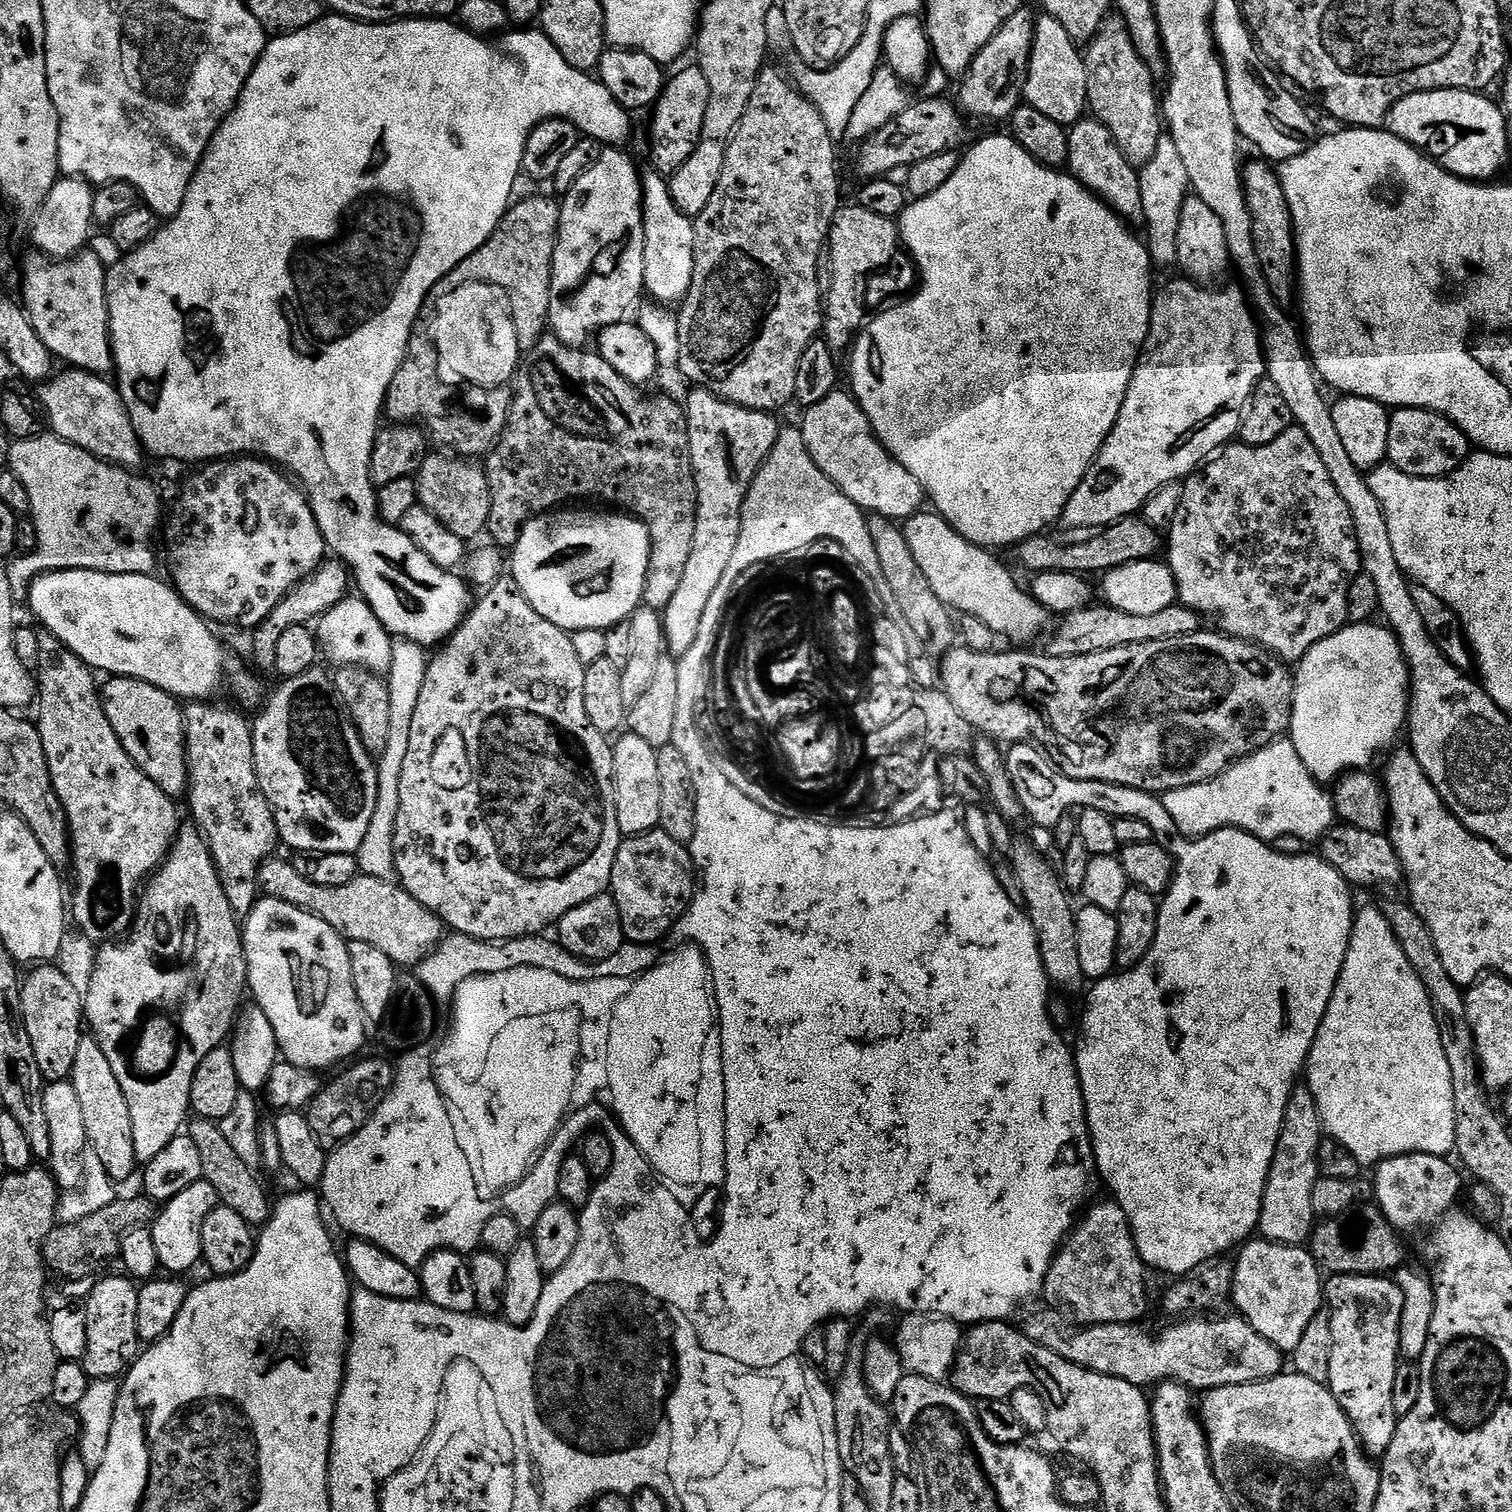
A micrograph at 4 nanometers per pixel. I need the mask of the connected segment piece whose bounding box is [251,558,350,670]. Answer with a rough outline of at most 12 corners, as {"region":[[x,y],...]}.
{"region":[[325,559],[251,633],[252,660],[274,669],[290,626],[311,625],[350,592],[341,561]]}

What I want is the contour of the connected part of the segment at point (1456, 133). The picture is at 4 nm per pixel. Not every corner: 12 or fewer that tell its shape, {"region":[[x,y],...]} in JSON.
{"region":[[1480,92],[1404,96],[1387,131],[1480,182],[1508,156],[1509,121]]}

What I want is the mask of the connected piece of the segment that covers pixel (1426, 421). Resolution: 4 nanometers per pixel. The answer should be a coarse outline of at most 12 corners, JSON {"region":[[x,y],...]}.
{"region":[[1391,413],[1387,463],[1436,480],[1462,467],[1470,441],[1442,414]]}

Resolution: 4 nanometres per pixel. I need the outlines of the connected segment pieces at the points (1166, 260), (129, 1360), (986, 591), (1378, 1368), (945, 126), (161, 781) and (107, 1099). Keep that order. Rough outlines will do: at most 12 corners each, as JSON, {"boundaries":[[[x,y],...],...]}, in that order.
{"boundaries":[[[1171,136],[1139,173],[1153,265],[1175,265],[1190,194]],[[97,1279],[86,1314],[89,1381],[123,1377],[142,1351],[140,1289]],[[935,511],[903,521],[906,546],[949,609],[1010,642],[1050,613],[989,549]],[[1332,1274],[1328,1388],[1369,1457],[1398,1423],[1402,1290]],[[948,98],[909,103],[855,149],[884,178],[969,143]],[[145,680],[102,684],[104,713],[158,790],[188,790],[181,701]],[[95,1036],[70,1081],[113,1182],[138,1168],[130,1106]]]}

